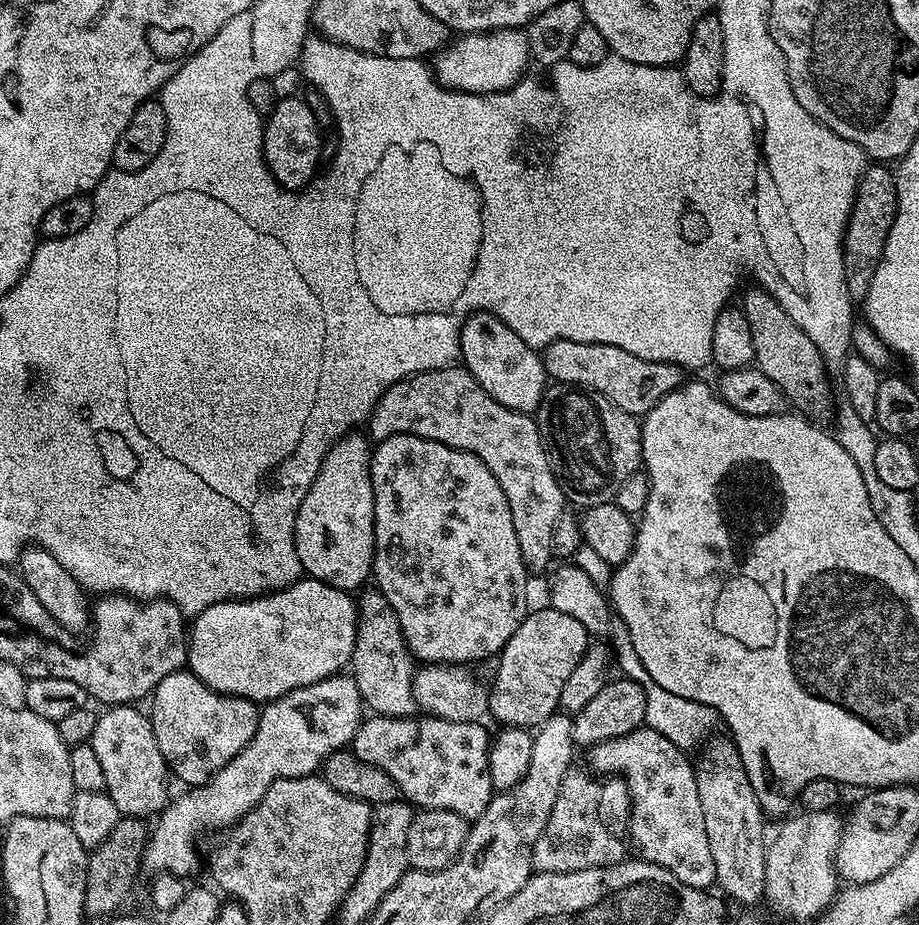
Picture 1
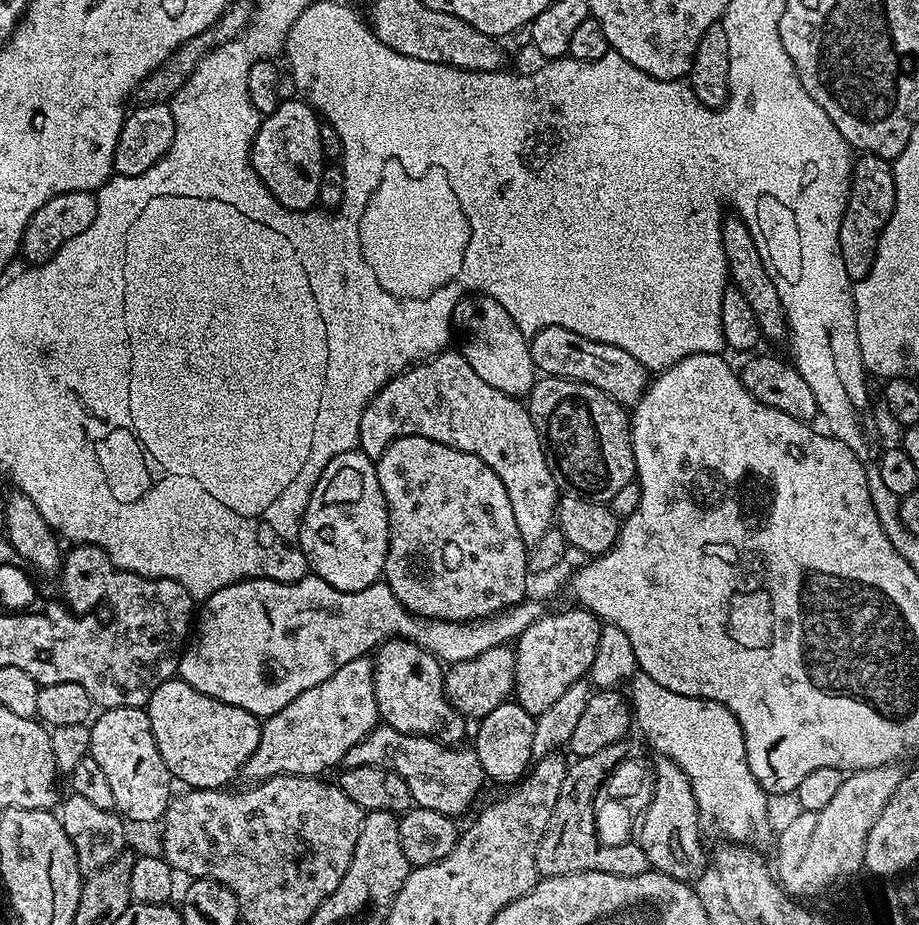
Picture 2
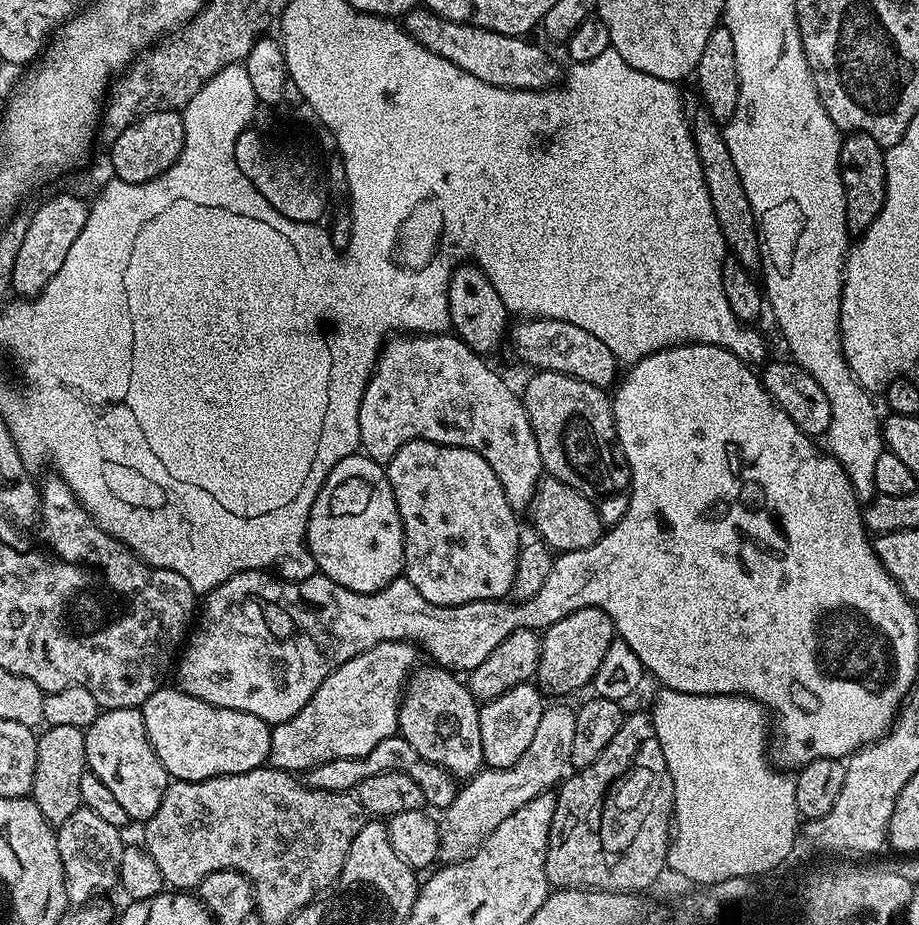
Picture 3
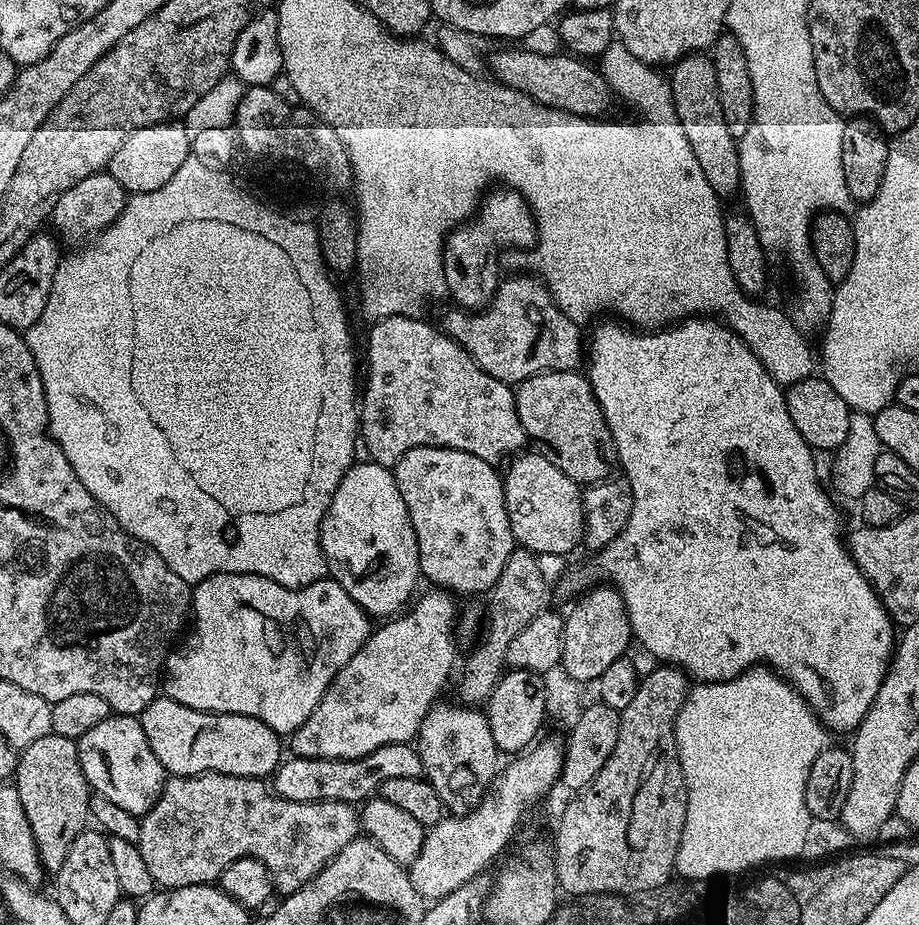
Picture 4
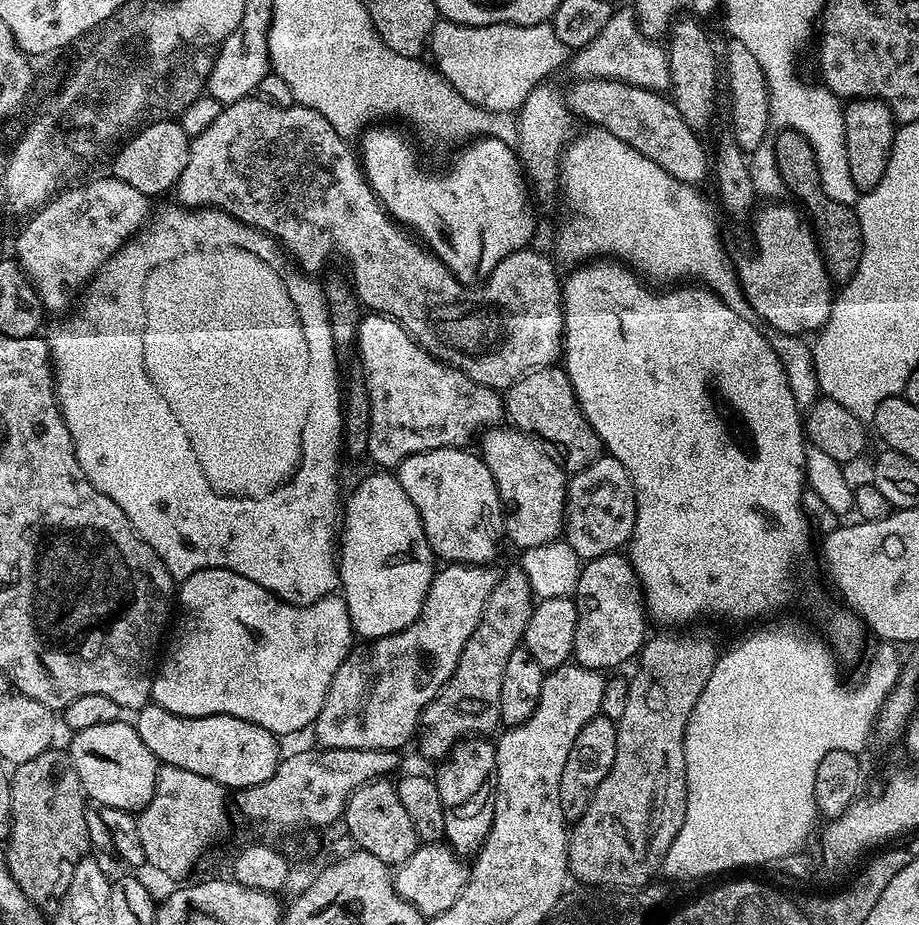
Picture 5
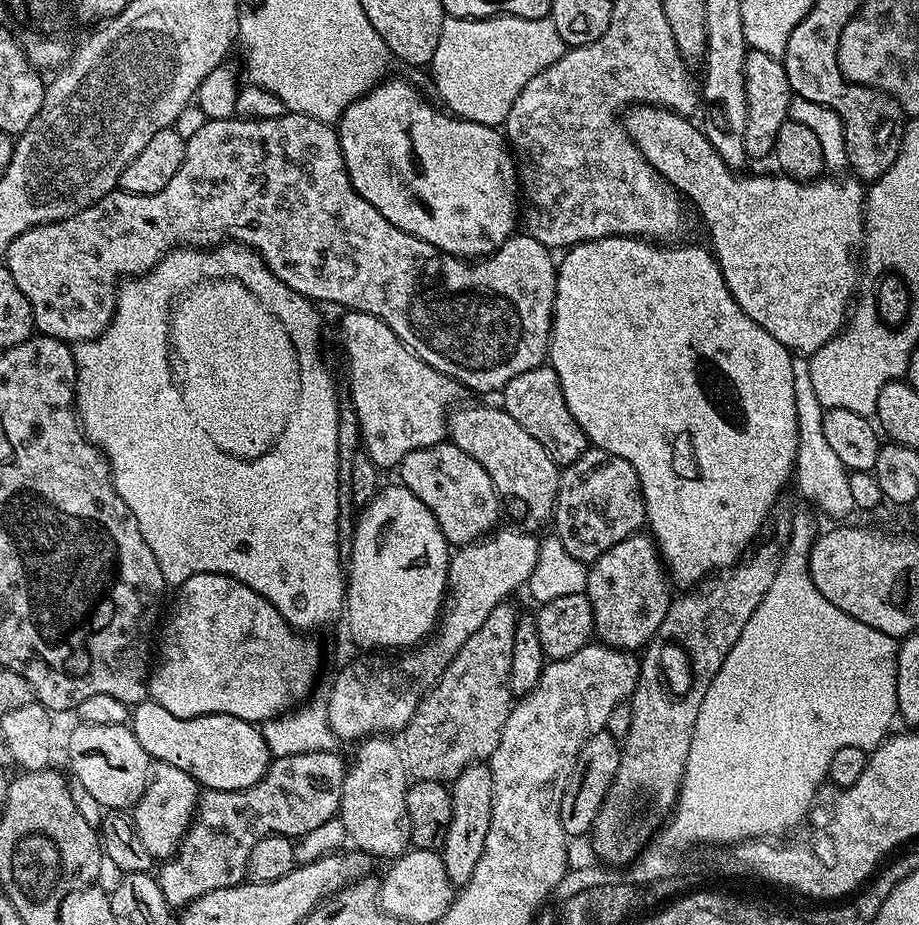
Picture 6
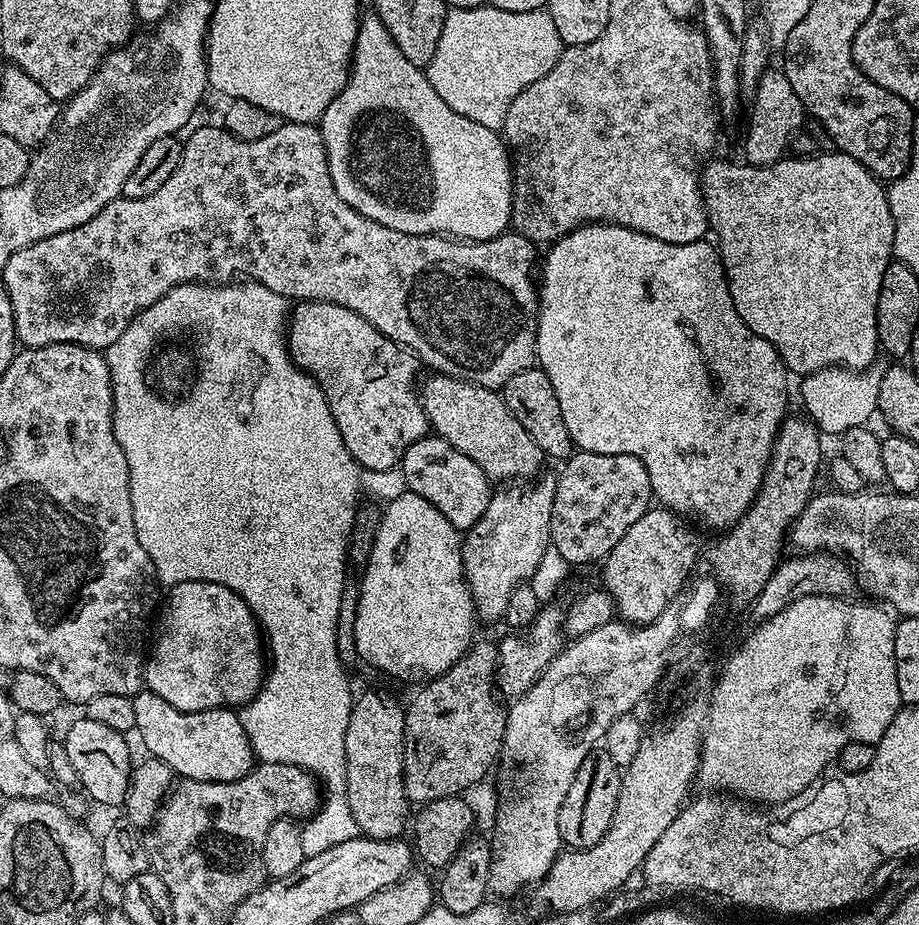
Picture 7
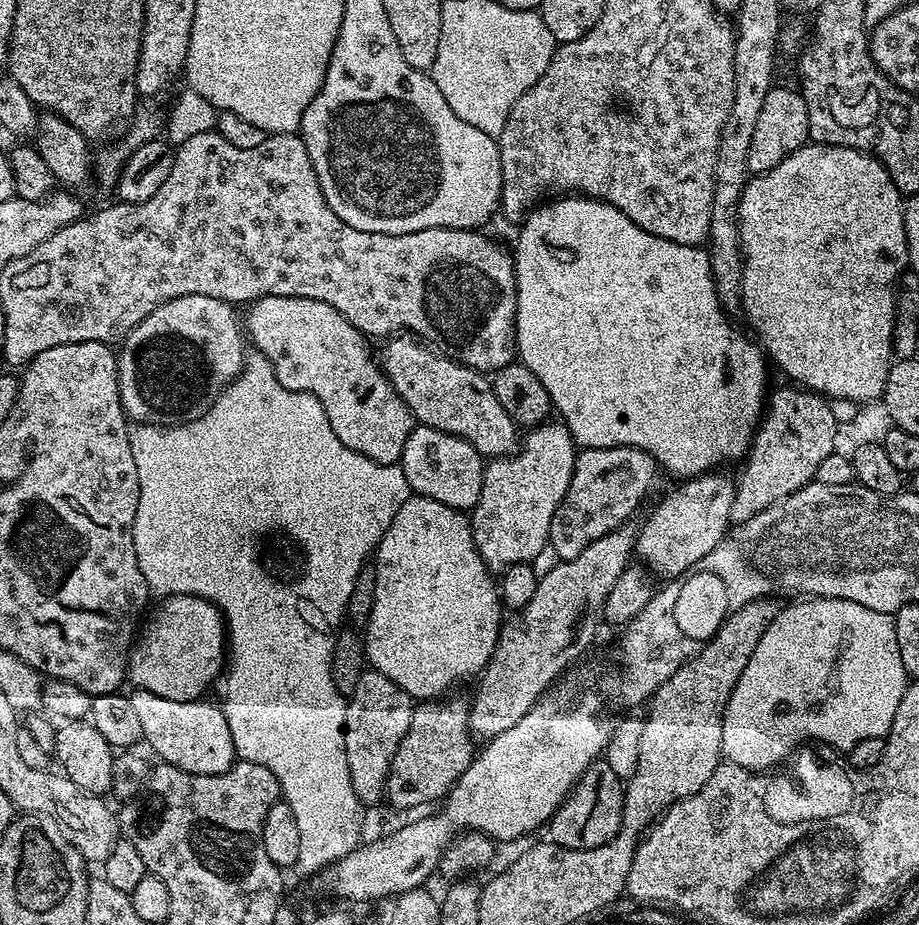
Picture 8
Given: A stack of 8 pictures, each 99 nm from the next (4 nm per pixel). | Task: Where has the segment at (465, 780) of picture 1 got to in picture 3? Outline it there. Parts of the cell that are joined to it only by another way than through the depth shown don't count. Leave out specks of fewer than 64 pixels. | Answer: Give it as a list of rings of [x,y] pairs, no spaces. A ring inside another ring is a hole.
[[[399,734],[378,742],[378,746],[374,746],[374,750],[370,750],[370,754],[365,756],[338,758],[330,762],[322,762],[318,766],[308,769],[306,783],[318,790],[351,793],[365,778],[370,778],[370,774],[378,774],[379,772],[410,774],[410,778],[414,778],[414,782],[418,782],[418,787],[422,789],[425,805],[431,806],[433,804],[437,810],[448,808],[450,802],[454,802],[458,791],[458,781],[455,776],[451,776],[442,766],[423,760],[410,746],[410,742],[406,742],[404,737]]]

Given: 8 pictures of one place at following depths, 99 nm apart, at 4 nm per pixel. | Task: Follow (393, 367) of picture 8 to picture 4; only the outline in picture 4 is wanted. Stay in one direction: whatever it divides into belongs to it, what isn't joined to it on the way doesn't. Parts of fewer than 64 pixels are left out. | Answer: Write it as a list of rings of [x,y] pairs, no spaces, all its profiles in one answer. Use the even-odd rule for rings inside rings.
[[[527,452],[517,455],[507,465],[508,473],[505,471],[502,476],[513,541],[519,547],[535,552],[537,556],[562,554],[567,557],[576,547],[581,547],[584,538],[584,498],[581,485],[562,474],[562,470],[558,470],[558,466],[554,466],[547,455]]]

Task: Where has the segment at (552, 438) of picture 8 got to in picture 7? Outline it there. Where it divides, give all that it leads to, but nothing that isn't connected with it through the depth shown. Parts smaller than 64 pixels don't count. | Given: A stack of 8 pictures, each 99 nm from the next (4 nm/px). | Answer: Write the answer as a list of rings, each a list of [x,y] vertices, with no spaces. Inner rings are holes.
[[[543,476],[531,482],[497,487],[490,506],[486,506],[486,514],[463,533],[460,549],[464,581],[468,583],[476,616],[481,621],[499,621],[503,617],[510,594],[519,584],[531,581],[534,570],[538,570],[538,561],[550,546],[548,527],[550,510],[554,510],[556,476]]]

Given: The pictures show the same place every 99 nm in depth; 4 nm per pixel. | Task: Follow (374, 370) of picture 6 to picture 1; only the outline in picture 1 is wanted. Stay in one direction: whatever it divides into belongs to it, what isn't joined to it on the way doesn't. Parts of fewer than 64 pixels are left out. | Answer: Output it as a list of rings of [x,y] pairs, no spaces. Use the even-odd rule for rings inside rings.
[[[449,366],[439,368],[433,372],[418,372],[414,376],[407,376],[398,381],[376,404],[376,409],[366,421],[366,432],[373,441],[379,442],[396,436],[399,432],[411,436],[430,438],[434,442],[442,442],[451,448],[463,452],[473,452],[498,478],[498,486],[506,494],[506,502],[510,502],[510,518],[514,518],[514,534],[518,534],[518,546],[522,550],[522,562],[529,573],[540,572],[548,563],[553,563],[550,537],[554,534],[554,522],[566,510],[564,491],[555,472],[552,471],[552,461],[548,458],[548,449],[544,446],[544,439],[540,436],[540,427],[535,419],[527,412],[510,410],[502,406],[502,402],[494,402],[482,386],[463,366]]]

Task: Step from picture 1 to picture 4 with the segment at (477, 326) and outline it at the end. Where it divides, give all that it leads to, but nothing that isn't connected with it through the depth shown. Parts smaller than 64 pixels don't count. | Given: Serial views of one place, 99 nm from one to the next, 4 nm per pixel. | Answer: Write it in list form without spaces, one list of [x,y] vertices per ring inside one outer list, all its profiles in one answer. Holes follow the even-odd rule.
[[[503,186],[492,191],[481,199],[472,219],[453,228],[444,241],[444,287],[464,310],[483,310],[492,303],[502,279],[500,248],[528,250],[536,243],[536,219],[519,192]]]

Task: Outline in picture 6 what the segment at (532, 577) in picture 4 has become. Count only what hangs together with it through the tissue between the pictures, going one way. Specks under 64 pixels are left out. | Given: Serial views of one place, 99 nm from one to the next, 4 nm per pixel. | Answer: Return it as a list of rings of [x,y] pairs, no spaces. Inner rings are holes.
[[[512,602],[494,606],[486,622],[482,622],[482,626],[478,626],[478,630],[474,630],[474,634],[470,634],[466,642],[462,642],[458,654],[437,680],[436,687],[428,689],[418,710],[414,710],[414,718],[410,718],[402,733],[402,751],[404,763],[416,780],[451,782],[470,765],[491,761],[514,703],[510,688],[510,658],[514,658],[517,619],[518,611],[516,612]]]

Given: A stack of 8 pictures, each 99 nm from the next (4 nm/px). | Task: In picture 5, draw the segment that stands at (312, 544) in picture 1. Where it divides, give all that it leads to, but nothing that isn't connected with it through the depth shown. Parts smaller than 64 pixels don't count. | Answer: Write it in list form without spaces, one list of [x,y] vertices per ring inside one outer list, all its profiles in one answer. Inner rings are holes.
[[[384,470],[373,471],[347,497],[342,508],[342,527],[338,532],[338,567],[338,588],[348,607],[352,631],[357,637],[364,636],[360,638],[371,642],[402,631],[420,617],[432,585],[432,577],[438,571],[438,564],[433,557],[418,510],[414,510],[414,502],[406,498],[406,490],[402,490],[395,475]]]

